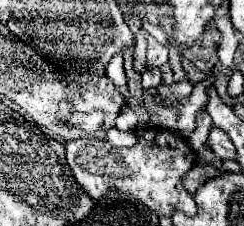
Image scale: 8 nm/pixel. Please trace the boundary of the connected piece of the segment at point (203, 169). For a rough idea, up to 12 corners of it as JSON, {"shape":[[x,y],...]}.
{"shape":[[211,164],[193,166],[183,178],[189,194],[207,180],[223,174]]}

